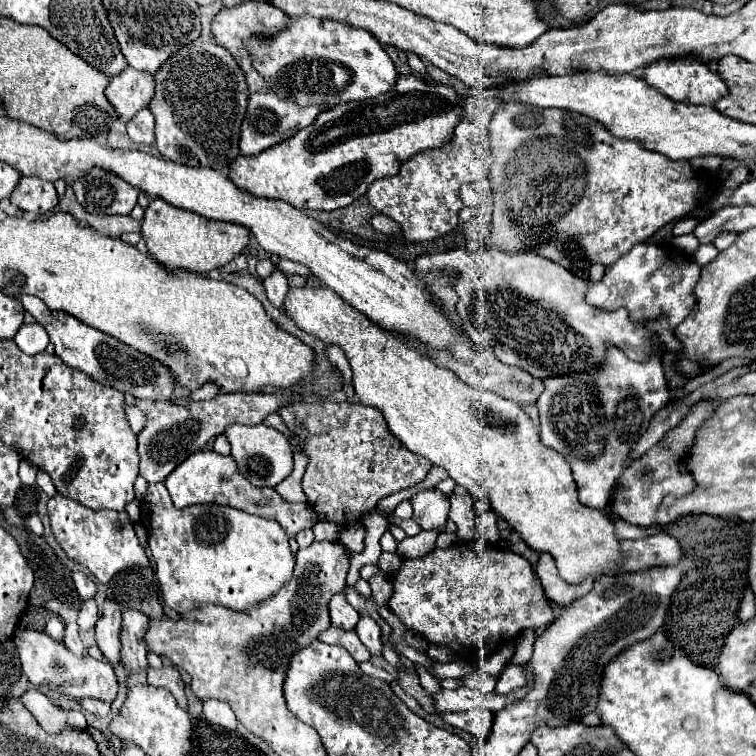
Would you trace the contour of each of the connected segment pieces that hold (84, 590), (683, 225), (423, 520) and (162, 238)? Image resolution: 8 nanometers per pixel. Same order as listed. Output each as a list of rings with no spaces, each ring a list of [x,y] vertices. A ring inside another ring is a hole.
[[[73,570],[71,576],[73,576],[73,582],[75,582],[75,586],[77,586],[77,592],[79,592],[79,596],[81,596],[83,600],[95,596],[97,588],[95,588],[95,584],[93,584],[93,580],[91,580],[89,576],[85,576],[81,570]]]
[[[686,217],[684,219],[678,220],[673,227],[672,233],[674,236],[692,233],[695,226],[697,226],[699,222],[700,220],[695,217]]]
[[[437,488],[421,490],[413,498],[409,498],[413,506],[413,520],[423,528],[443,528],[449,516],[449,498]]]
[[[153,198],[149,202],[141,224],[141,234],[147,236],[147,250],[157,262],[165,264],[167,268],[185,268],[189,272],[201,274],[225,266],[249,244],[249,232],[245,230],[245,226],[231,222],[213,222],[189,210],[169,206],[161,202],[161,198]]]

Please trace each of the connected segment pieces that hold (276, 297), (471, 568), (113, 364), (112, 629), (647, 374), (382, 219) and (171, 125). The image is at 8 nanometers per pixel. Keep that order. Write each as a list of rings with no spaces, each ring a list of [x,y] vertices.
[[[275,270],[267,280],[265,280],[265,292],[267,292],[267,298],[269,302],[279,308],[281,312],[285,312],[283,304],[285,304],[285,298],[287,298],[287,292],[289,292],[289,286],[287,286],[287,278],[285,274],[281,274],[279,270]]]
[[[485,540],[455,542],[421,558],[403,558],[401,568],[391,574],[393,594],[387,606],[405,628],[421,634],[429,644],[451,648],[460,657],[469,646],[488,655],[485,644],[497,642],[501,646],[525,628],[549,626],[553,610],[531,564],[501,548],[495,548],[495,558],[479,554],[479,548],[487,546],[491,544]]]
[[[19,296],[23,308],[47,330],[55,354],[71,368],[81,370],[83,374],[91,376],[95,382],[101,382],[103,386],[111,386],[123,394],[133,394],[135,398],[145,398],[145,400],[169,400],[173,394],[173,388],[177,380],[173,378],[171,370],[167,366],[161,366],[155,358],[149,358],[147,354],[141,354],[139,350],[133,350],[131,346],[125,346],[117,338],[89,328],[75,316],[67,312],[57,312],[49,310],[45,302],[37,296]]]
[[[107,600],[103,616],[95,624],[95,640],[99,650],[103,652],[103,658],[109,660],[109,664],[119,664],[119,630],[121,630],[121,606]]]
[[[607,346],[595,374],[553,376],[543,384],[545,390],[537,400],[541,442],[569,462],[581,502],[603,510],[609,504],[611,486],[623,472],[623,460],[647,430],[651,416],[667,404],[661,352],[655,350],[645,362],[633,362],[621,348]]]
[[[377,214],[371,218],[371,224],[375,230],[383,232],[383,234],[393,234],[393,232],[399,232],[399,224],[393,222],[389,216],[383,216],[383,214]]]
[[[195,40],[183,46],[155,74],[157,92],[149,104],[155,116],[155,146],[161,156],[215,170],[229,168],[239,154],[241,122],[245,118],[249,86],[237,60],[219,44]]]

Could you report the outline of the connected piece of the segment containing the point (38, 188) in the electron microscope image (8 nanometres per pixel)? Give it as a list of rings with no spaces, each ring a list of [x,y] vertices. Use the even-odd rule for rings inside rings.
[[[21,178],[19,186],[11,194],[11,202],[19,206],[25,212],[35,212],[35,214],[45,214],[51,212],[57,206],[57,190],[51,182],[41,182],[41,178]]]

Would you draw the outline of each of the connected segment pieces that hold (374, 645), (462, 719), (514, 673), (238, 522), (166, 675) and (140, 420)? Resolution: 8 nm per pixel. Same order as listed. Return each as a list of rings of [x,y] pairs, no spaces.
[[[361,614],[361,620],[357,624],[357,636],[361,638],[361,642],[369,648],[371,656],[383,656],[383,642],[381,642],[381,628],[377,626],[375,620],[371,620],[369,616]]]
[[[469,710],[469,712],[447,712],[443,714],[445,722],[457,726],[463,732],[473,734],[475,738],[485,738],[493,726],[493,714],[487,710]]]
[[[507,666],[501,674],[501,678],[497,680],[497,686],[495,686],[495,692],[499,694],[507,694],[509,690],[515,690],[515,688],[521,688],[525,686],[525,676],[521,672],[521,666]]]
[[[149,484],[147,496],[141,500],[141,520],[147,528],[163,600],[179,614],[193,612],[205,604],[217,604],[231,610],[249,610],[249,606],[257,606],[257,602],[265,602],[265,598],[277,594],[277,590],[293,576],[295,558],[291,554],[287,534],[273,520],[249,516],[237,508],[219,504],[197,504],[179,510],[173,506],[163,484]]]
[[[147,668],[147,682],[151,686],[167,688],[175,696],[177,704],[183,710],[187,710],[187,696],[185,696],[185,690],[183,690],[185,682],[181,680],[181,674],[177,672],[177,668],[159,668],[159,670]]]
[[[125,406],[125,414],[127,414],[127,420],[131,424],[131,430],[135,434],[139,434],[145,428],[145,414],[141,414],[141,410],[137,410],[135,406]]]

